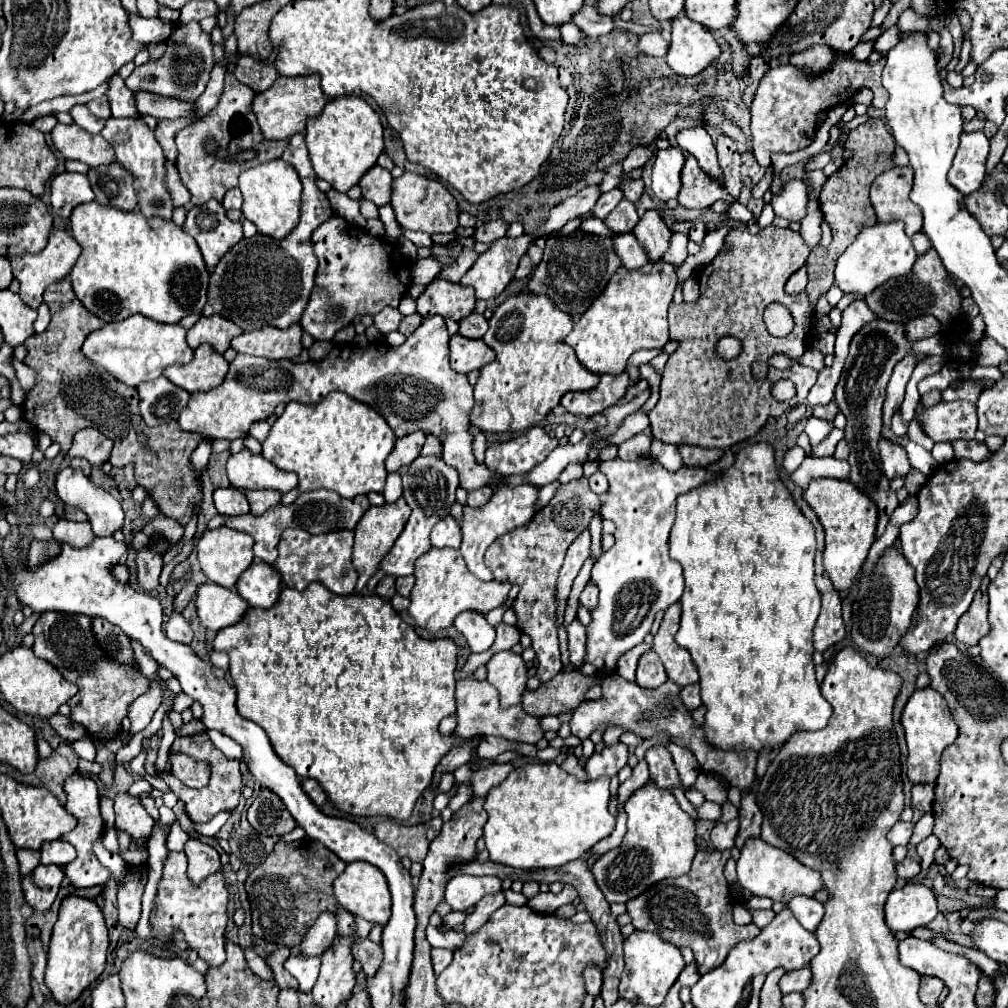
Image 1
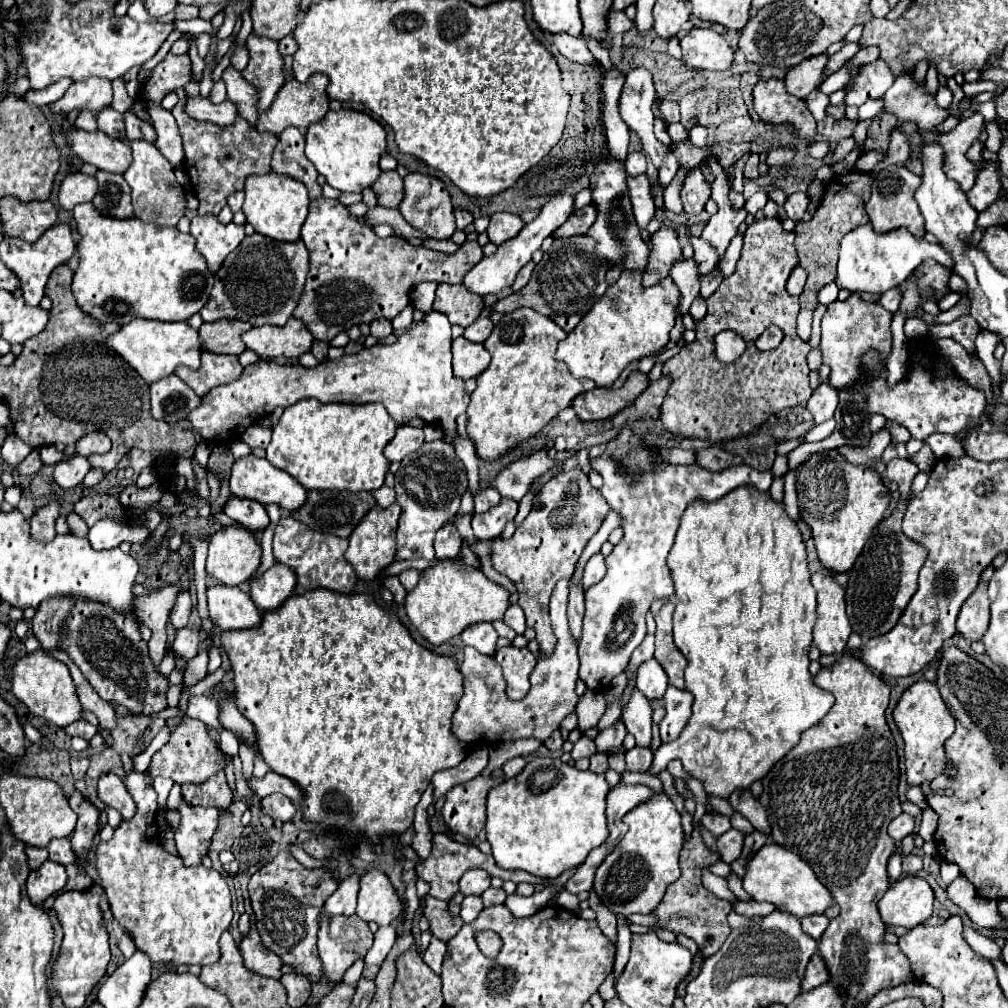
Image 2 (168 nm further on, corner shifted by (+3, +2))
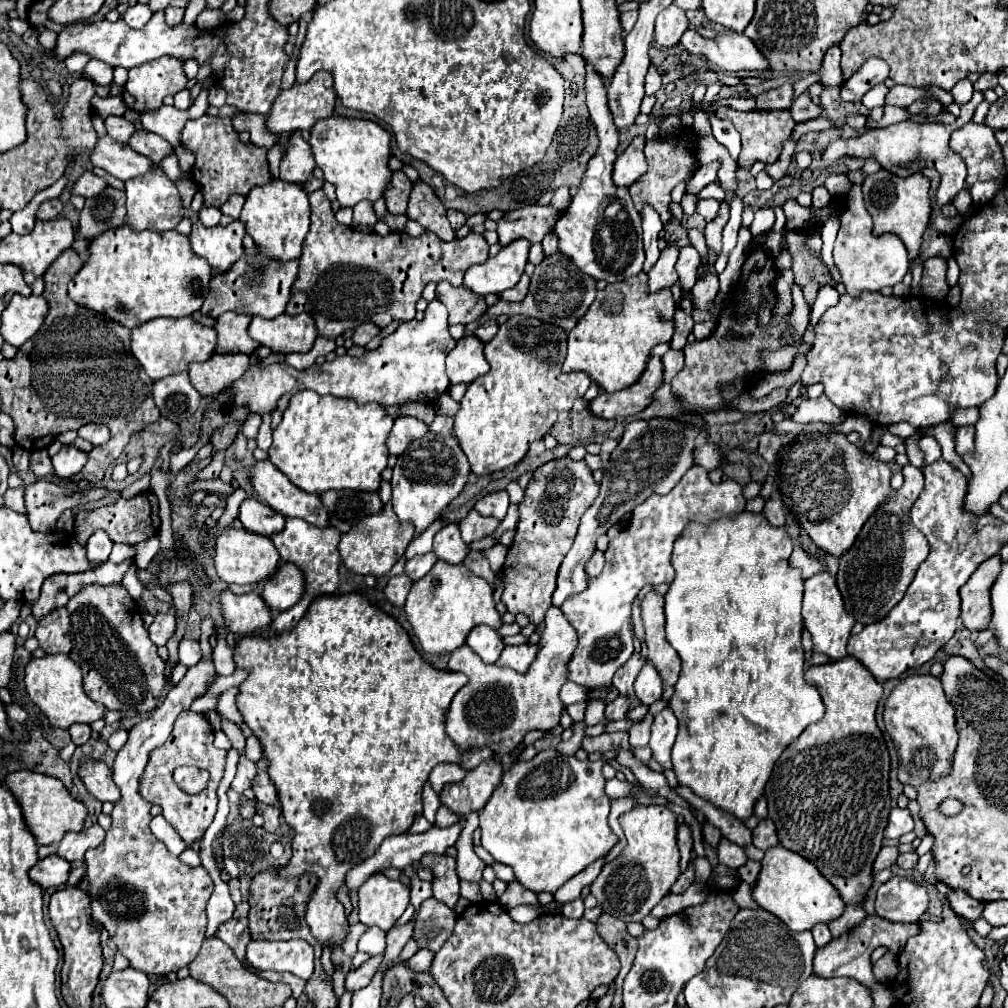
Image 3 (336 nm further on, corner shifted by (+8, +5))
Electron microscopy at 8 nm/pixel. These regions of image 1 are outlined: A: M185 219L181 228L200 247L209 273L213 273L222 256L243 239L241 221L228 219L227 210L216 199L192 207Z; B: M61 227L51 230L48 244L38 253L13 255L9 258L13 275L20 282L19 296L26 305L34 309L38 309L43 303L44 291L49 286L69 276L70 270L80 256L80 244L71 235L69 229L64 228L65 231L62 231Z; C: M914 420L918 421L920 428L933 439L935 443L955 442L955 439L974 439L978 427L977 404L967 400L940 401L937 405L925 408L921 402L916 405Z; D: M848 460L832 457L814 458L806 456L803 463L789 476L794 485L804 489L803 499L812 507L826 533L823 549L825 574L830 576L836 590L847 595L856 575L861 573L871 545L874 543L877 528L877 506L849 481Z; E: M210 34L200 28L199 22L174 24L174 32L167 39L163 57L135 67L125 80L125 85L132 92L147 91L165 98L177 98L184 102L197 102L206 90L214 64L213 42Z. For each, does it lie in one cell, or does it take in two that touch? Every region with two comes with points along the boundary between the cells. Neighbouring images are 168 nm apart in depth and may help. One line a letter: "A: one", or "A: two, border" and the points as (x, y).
A: one
B: one
C: one
D: two, border (848, 479), (816, 477), (804, 489)
E: one

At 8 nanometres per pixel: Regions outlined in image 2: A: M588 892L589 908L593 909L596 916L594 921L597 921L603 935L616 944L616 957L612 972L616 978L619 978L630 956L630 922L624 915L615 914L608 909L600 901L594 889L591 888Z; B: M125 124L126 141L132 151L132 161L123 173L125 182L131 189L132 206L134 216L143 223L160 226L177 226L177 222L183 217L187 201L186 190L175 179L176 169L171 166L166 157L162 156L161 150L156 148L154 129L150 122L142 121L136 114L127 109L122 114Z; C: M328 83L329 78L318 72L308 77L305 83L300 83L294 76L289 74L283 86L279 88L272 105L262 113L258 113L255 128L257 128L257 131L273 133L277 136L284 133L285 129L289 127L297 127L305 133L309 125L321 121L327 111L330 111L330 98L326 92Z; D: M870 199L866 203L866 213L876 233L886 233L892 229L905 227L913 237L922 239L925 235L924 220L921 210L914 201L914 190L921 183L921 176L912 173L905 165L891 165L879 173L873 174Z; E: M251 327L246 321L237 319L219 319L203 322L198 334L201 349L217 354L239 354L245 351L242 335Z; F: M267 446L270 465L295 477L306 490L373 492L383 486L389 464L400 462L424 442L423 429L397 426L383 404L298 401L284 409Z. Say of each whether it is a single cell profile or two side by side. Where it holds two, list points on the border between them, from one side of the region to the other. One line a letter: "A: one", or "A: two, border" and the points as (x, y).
A: two, border (616, 914), (616, 929), (616, 944)
B: two, border (125, 138), (129, 140), (144, 139), (153, 144)
C: one
D: one
E: one
F: two, border (397, 426), (394, 435), (383, 448), (383, 456), (389, 463)

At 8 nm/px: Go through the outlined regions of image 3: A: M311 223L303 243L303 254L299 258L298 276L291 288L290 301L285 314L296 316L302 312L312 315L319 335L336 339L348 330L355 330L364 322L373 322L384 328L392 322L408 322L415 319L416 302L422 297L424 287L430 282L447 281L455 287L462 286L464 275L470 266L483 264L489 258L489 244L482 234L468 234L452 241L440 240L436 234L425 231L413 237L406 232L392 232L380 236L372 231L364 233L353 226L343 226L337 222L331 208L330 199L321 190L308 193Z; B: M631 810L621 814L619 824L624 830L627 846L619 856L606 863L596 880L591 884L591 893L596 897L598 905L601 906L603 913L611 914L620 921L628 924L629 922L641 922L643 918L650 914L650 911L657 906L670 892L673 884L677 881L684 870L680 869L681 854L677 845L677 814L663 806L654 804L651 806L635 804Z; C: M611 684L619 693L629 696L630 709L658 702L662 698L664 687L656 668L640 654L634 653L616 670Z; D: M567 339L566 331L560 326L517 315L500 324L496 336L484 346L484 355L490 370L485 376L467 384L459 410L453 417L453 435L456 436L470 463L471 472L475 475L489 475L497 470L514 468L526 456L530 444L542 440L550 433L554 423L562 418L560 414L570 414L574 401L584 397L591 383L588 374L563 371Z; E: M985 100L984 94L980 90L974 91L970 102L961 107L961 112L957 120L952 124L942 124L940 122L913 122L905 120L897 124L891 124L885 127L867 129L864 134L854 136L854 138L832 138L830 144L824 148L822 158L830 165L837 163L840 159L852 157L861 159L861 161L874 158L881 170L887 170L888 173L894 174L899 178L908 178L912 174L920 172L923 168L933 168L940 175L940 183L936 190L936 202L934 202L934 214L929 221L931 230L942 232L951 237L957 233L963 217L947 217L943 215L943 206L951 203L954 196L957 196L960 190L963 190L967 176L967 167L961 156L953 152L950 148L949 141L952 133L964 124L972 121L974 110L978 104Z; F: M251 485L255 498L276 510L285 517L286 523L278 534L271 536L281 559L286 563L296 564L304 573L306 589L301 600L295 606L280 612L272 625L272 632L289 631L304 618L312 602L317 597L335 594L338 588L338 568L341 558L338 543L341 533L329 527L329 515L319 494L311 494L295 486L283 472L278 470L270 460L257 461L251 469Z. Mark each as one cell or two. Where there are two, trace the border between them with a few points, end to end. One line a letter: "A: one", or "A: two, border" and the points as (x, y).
A: one
B: one
C: two, border (646, 662), (637, 673), (632, 684), (633, 693), (639, 704)
D: one
E: one
F: two, border (285, 517), (300, 517), (318, 527), (328, 527)

